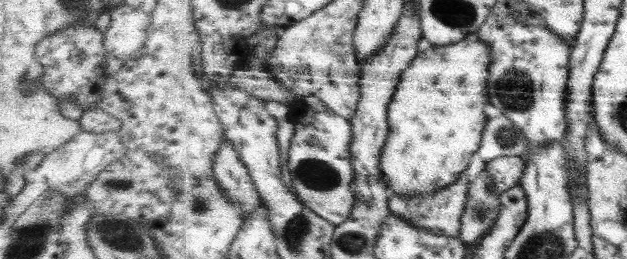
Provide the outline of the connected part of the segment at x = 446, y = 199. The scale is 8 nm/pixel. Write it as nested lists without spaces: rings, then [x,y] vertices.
[[[467,174],[460,175],[460,179],[455,184],[438,190],[434,194],[426,194],[425,196],[412,196],[412,194],[393,194],[390,200],[392,212],[396,212],[405,220],[408,220],[415,226],[420,226],[424,230],[430,230],[435,234],[446,234],[447,236],[462,236],[463,219],[462,216],[468,207],[470,199],[471,183]]]

